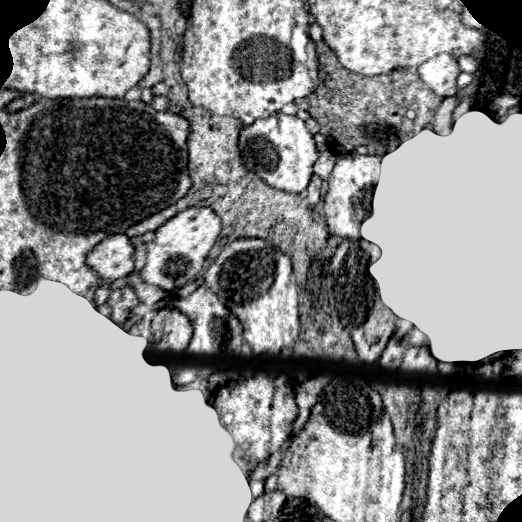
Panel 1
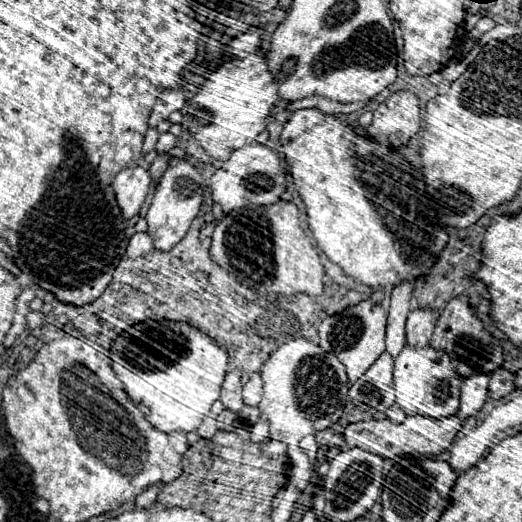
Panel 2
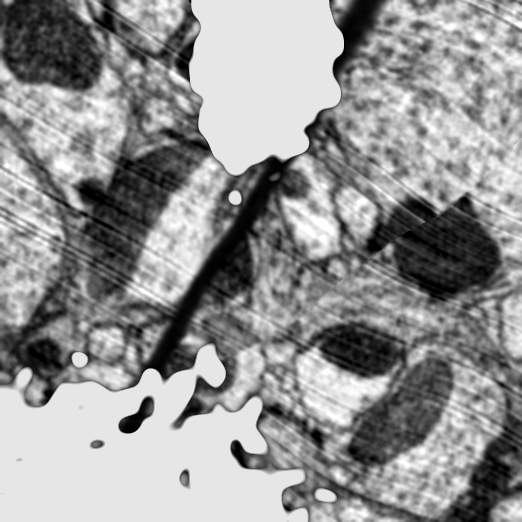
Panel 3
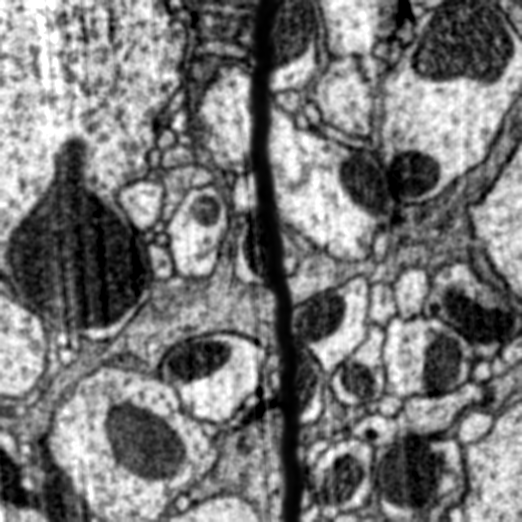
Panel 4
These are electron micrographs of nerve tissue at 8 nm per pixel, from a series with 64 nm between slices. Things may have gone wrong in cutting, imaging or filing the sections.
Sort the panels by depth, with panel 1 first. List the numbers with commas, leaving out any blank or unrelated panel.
1, 4, 2, 3

